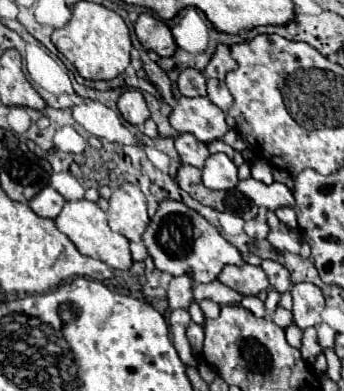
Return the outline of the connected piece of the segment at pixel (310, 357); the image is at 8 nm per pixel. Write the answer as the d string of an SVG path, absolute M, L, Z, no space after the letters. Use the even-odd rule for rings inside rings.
M313 327L305 329L305 345L301 347L303 359L305 359L307 363L313 363L313 361L317 359L317 355L321 355L321 353L323 353L323 349L321 349L321 345L319 345L319 341L317 341L317 331L315 331Z

